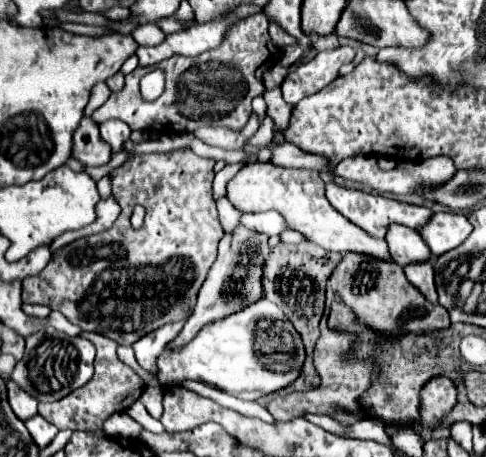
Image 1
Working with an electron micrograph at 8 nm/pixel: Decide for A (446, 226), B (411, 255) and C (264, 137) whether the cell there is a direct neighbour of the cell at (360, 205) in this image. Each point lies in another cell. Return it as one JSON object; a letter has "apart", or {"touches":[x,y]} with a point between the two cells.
{"A":{"touches":[428,221]},"B":{"touches":[400,224]},"C":"apart"}

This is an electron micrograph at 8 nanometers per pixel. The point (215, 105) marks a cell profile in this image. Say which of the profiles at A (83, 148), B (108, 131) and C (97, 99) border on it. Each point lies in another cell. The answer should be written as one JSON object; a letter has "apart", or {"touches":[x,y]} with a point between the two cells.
{"A":{"touches":[94,120]},"B":{"touches":[117,119]},"C":{"touches":[101,104]}}

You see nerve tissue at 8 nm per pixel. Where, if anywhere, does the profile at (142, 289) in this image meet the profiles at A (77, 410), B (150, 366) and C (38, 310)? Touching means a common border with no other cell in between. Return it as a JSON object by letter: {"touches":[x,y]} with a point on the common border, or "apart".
{"A":{"touches":[101,335]},"B":{"touches":[156,329]},"C":{"touches":[38,303]}}

